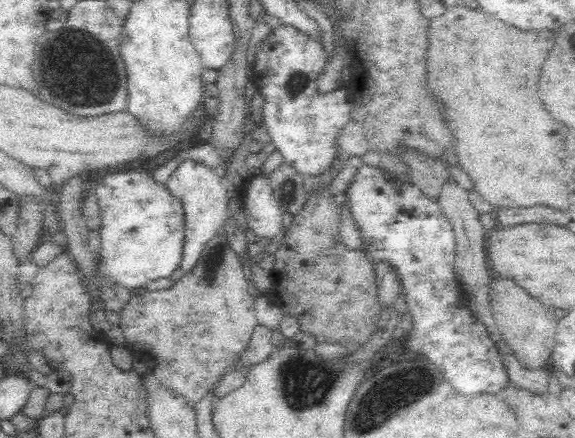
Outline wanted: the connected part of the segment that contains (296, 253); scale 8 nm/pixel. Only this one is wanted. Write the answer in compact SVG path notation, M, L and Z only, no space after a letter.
M326 186L308 193L304 206L293 216L286 229L275 253L277 264L271 271L271 279L276 282L276 290L270 294L269 300L285 312L298 316L301 331L314 335L318 342L364 343L376 330L377 315L382 307L376 284L375 261L368 259L367 254L348 251L339 244L336 198L327 197L325 191Z

